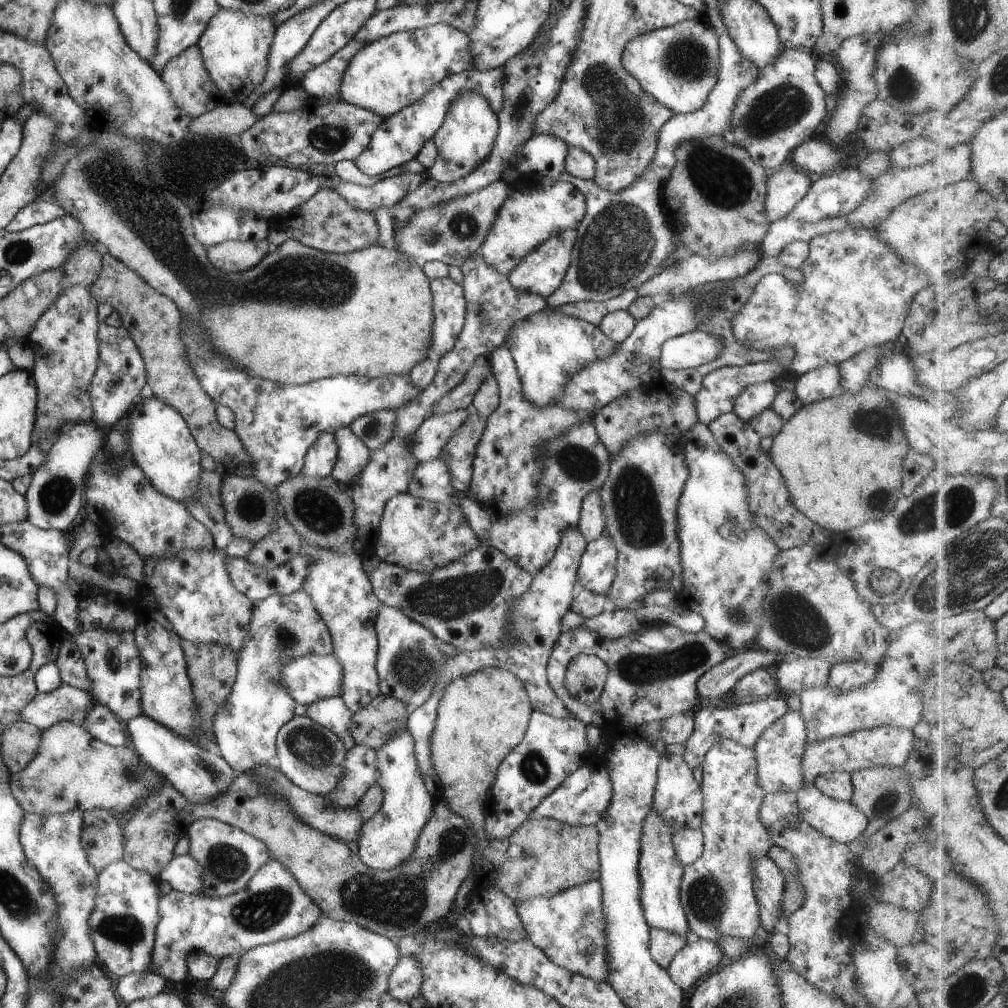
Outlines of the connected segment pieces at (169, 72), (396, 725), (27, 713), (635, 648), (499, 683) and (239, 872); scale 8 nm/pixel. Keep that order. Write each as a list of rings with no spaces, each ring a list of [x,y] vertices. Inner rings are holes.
[[[197,44],[189,46],[180,54],[172,57],[160,70],[162,80],[170,89],[179,106],[190,118],[194,118],[211,111],[227,99],[217,84],[212,80],[210,73],[203,63],[200,47]]]
[[[380,693],[353,713],[348,729],[356,744],[369,749],[380,749],[407,724],[409,713],[407,704]]]
[[[62,684],[49,693],[39,693],[22,711],[25,723],[39,727],[41,731],[60,721],[72,721],[81,727],[95,703],[89,692]]]
[[[649,624],[642,626],[636,633],[616,640],[608,640],[597,632],[585,629],[582,626],[572,628],[562,633],[553,644],[548,662],[547,679],[554,689],[556,696],[564,703],[569,713],[583,723],[595,726],[614,724],[619,727],[639,727],[650,721],[663,721],[669,716],[682,713],[691,713],[698,703],[700,696],[697,687],[700,676],[706,671],[721,667],[726,658],[726,650],[719,640],[712,638],[705,630],[697,633],[687,633],[678,627],[670,625]],[[578,655],[594,655],[601,658],[608,668],[607,679],[601,697],[591,705],[578,702],[565,685],[565,674],[570,661]]]
[[[484,667],[457,676],[443,690],[430,737],[431,757],[441,782],[442,799],[475,830],[477,852],[473,857],[473,868],[490,842],[484,830],[484,804],[489,788],[504,757],[526,734],[532,711],[524,683],[515,674],[496,667]]]
[[[204,817],[196,819],[187,826],[184,833],[190,838],[188,854],[192,855],[204,869],[204,889],[200,895],[216,898],[242,890],[254,873],[272,858],[264,841],[251,837],[243,830],[218,819]]]

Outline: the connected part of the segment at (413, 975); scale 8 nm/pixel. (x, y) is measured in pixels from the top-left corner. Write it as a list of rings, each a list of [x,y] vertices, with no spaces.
[[[400,957],[400,962],[389,976],[389,990],[385,997],[410,1003],[421,992],[423,973],[415,958]]]

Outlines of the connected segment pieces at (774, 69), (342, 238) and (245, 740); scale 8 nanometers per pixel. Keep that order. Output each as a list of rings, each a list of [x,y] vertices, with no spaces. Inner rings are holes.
[[[784,49],[780,56],[759,70],[756,82],[744,89],[731,116],[729,137],[745,148],[752,158],[769,172],[790,162],[793,150],[816,136],[818,126],[826,118],[826,96],[815,75],[815,53],[803,49]]]
[[[328,183],[321,186],[306,202],[293,210],[287,217],[293,222],[284,230],[286,238],[294,238],[307,247],[327,253],[351,253],[368,248],[379,242],[379,226],[373,214],[349,205]]]
[[[296,591],[291,595],[272,595],[268,598],[265,598],[261,601],[253,601],[253,613],[249,626],[249,635],[244,639],[242,643],[242,648],[239,650],[238,660],[237,660],[237,675],[235,678],[235,683],[232,687],[232,692],[228,695],[228,698],[225,698],[225,701],[218,707],[216,714],[213,718],[213,731],[215,734],[215,740],[218,743],[218,746],[221,750],[221,756],[224,757],[224,760],[235,770],[236,774],[242,774],[247,770],[254,769],[257,765],[262,765],[266,763],[274,763],[275,756],[277,753],[276,748],[276,737],[280,728],[282,728],[287,722],[290,722],[292,718],[296,715],[294,714],[294,707],[297,705],[297,702],[291,697],[291,694],[288,692],[288,689],[281,683],[281,670],[286,663],[292,662],[295,658],[298,658],[302,655],[308,653],[314,653],[315,655],[327,655],[333,654],[333,638],[331,637],[328,626],[320,613],[317,611],[317,608],[313,605],[310,595],[304,591]]]

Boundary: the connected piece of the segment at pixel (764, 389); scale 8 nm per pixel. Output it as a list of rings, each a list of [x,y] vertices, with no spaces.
[[[764,381],[745,386],[735,397],[733,412],[742,421],[749,421],[771,406],[778,388],[774,381]]]

